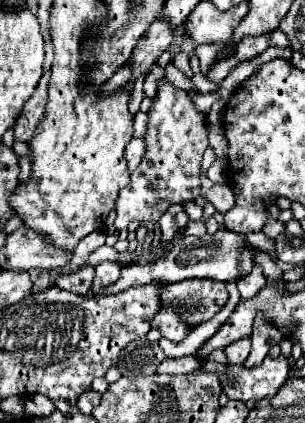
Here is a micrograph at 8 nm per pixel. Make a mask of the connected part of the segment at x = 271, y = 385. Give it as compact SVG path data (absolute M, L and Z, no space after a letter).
M265 356L259 366L245 368L241 364L227 364L227 372L219 376L223 392L229 400L263 400L273 398L285 384L289 374L285 356Z

